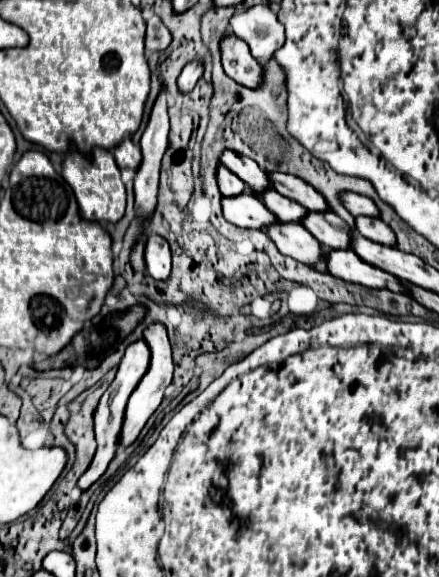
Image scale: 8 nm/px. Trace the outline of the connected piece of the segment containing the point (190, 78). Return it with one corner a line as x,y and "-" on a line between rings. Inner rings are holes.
190,61
190,63
182,69
182,75
178,77
178,87
180,87
180,91
188,93
188,91
196,85
196,81
202,77
202,73
204,73
202,63
198,63
198,61

